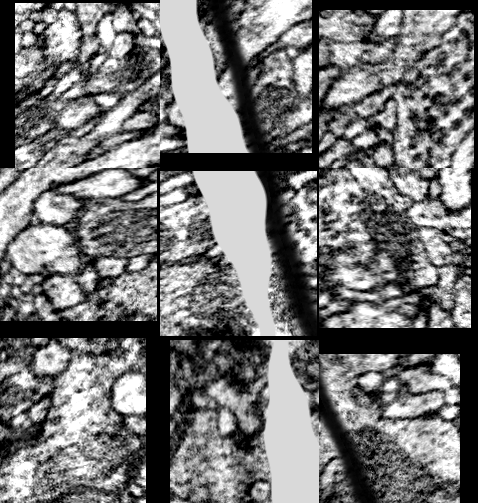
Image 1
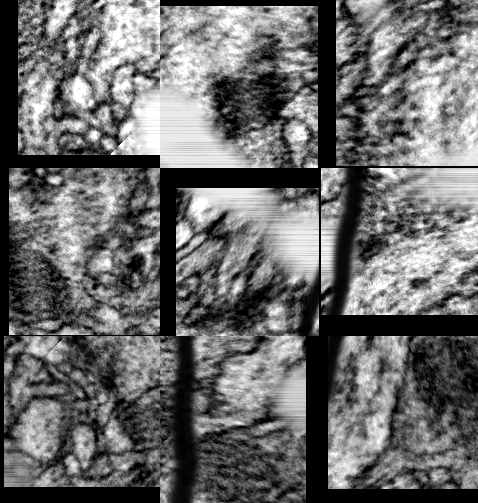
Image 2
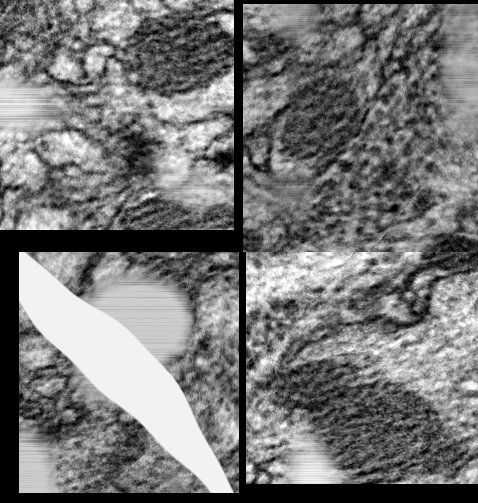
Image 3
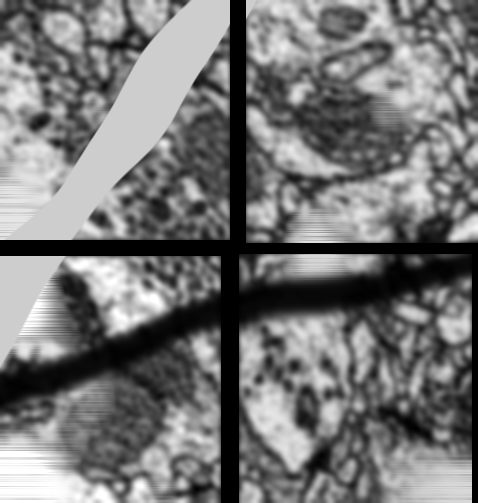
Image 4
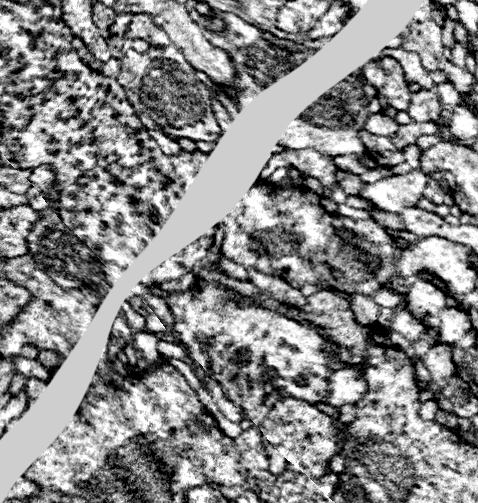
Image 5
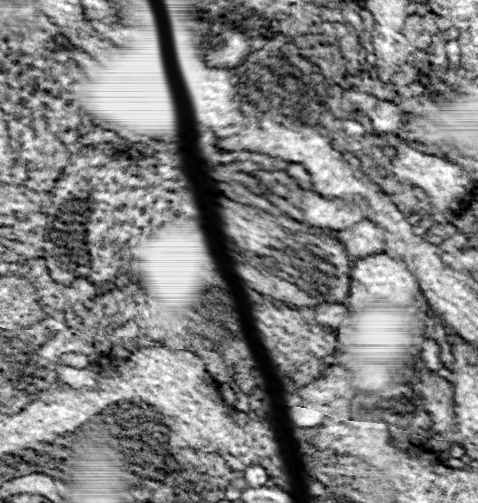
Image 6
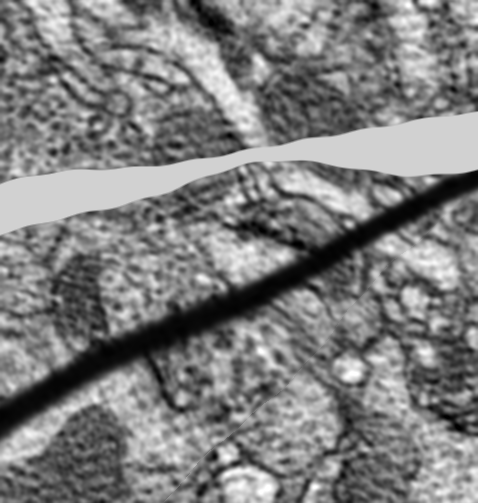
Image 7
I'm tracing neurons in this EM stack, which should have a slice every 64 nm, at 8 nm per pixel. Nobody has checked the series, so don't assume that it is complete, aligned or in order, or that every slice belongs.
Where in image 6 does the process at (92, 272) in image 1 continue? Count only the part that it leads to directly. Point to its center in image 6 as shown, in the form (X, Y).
(345, 332)

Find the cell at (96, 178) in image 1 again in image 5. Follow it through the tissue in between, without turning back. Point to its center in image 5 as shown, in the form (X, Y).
(402, 190)

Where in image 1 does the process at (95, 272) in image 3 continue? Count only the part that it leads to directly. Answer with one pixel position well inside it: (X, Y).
(63, 291)

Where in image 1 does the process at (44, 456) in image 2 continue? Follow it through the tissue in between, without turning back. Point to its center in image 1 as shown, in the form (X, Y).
(46, 249)

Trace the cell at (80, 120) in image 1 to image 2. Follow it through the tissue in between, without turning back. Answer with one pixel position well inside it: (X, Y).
(77, 93)

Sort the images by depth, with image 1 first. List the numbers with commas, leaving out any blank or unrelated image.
1, 6, 7, 5, 3, 4, 2

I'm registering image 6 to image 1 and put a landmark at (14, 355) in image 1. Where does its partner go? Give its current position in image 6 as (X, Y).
(406, 367)

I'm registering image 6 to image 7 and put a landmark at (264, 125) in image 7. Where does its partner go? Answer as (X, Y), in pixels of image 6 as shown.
(228, 99)

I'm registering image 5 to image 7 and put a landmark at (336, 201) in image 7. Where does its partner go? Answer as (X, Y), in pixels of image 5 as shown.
(334, 144)

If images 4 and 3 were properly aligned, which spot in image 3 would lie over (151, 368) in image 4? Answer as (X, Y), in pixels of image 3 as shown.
(323, 382)

